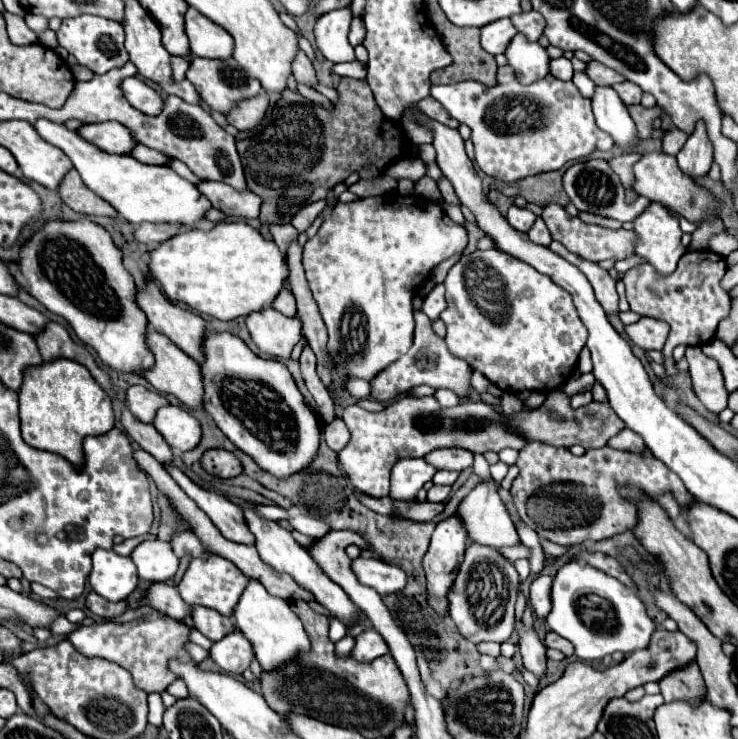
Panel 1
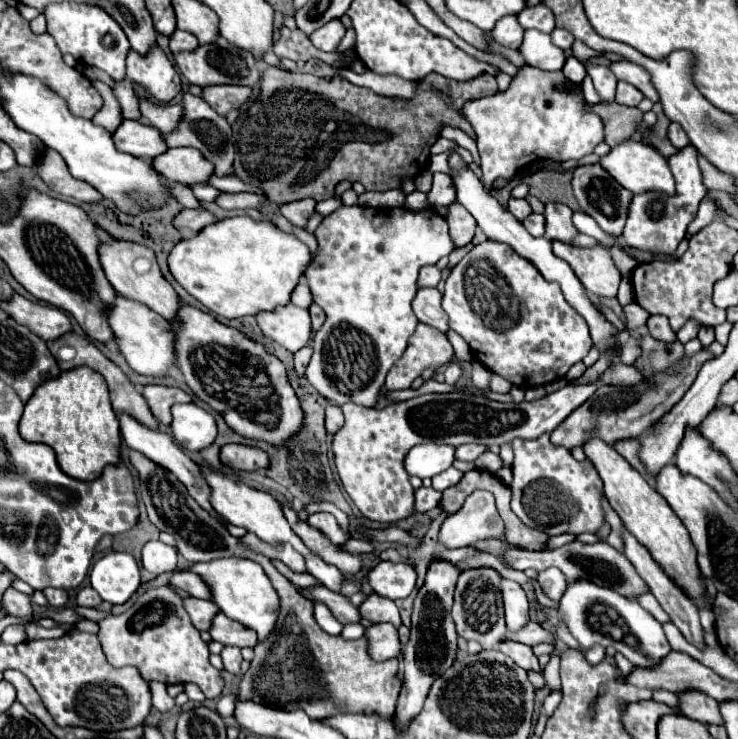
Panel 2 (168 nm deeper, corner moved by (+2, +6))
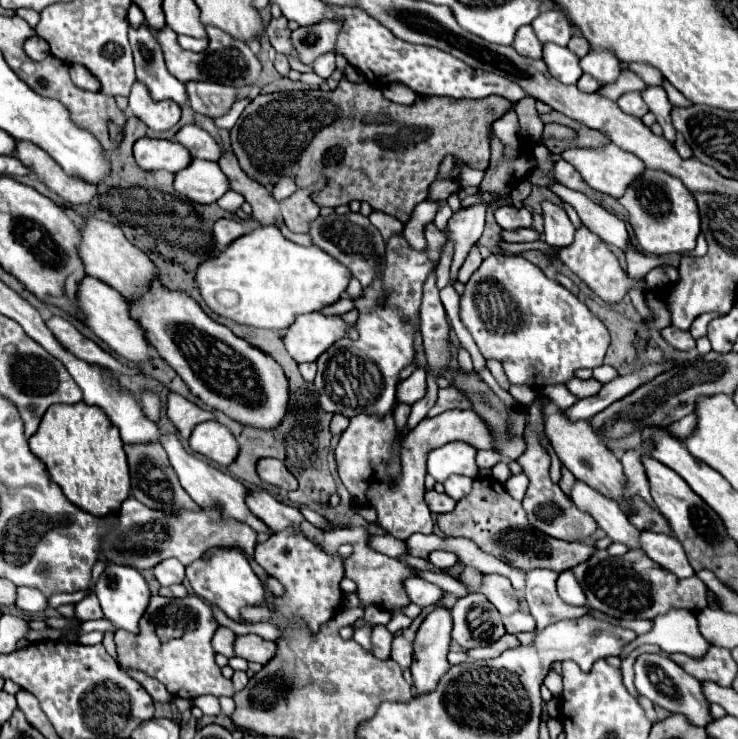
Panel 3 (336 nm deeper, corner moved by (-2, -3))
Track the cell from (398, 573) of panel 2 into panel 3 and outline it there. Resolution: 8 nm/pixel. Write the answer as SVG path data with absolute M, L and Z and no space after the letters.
M410 578L404 584L406 594L410 596L410 600L418 606L436 606L438 602L442 602L444 598L444 590L438 588L432 582L426 582L422 578Z

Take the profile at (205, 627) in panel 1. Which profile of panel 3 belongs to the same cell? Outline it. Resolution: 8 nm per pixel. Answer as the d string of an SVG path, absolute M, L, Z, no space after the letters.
M256 634L238 636L238 640L234 642L234 650L236 650L236 656L240 656L248 662L258 662L262 666L268 664L276 656L276 644L264 640Z

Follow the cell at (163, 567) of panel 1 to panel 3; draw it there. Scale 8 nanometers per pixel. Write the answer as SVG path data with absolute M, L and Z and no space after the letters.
M174 558L164 560L162 564L158 564L158 568L154 568L154 576L158 578L158 582L162 586L182 584L182 580L184 580L184 564L174 560Z

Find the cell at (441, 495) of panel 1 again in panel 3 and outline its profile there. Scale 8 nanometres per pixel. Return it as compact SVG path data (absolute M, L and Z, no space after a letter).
M450 476L446 482L444 482L444 488L446 488L446 494L452 496L454 500L460 500L462 496L466 496L472 488L472 480L468 476Z

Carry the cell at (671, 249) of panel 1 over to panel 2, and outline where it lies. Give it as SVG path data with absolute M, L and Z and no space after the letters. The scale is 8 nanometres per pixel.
M686 145L684 149L680 149L674 157L668 159L670 171L676 179L676 195L668 197L662 193L642 193L642 195L634 195L632 203L630 203L630 211L628 211L628 221L622 233L624 243L628 243L630 247L638 247L642 251L650 251L650 253L668 253L672 255L680 241L686 235L686 227L688 223L696 217L698 211L698 203L704 199L706 195L706 187L702 181L702 171L698 165L698 151L692 145Z

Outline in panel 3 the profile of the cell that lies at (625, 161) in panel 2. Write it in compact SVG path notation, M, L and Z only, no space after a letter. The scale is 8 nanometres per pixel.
M606 144L602 148L568 148L560 156L562 156L562 160L566 160L568 164L572 164L576 168L576 172L582 176L582 180L592 190L598 190L598 192L614 196L614 198L622 196L626 184L630 184L630 180L638 178L644 168L642 162L634 154L618 148L616 144Z

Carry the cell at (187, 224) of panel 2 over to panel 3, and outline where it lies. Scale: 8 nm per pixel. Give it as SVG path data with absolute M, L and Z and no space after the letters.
M222 218L222 220L218 220L218 224L214 224L214 238L216 238L220 250L224 250L228 244L232 244L242 234L246 234L246 228L236 220Z

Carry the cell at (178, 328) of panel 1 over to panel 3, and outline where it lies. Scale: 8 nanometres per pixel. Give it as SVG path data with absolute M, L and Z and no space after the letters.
M86 216L80 234L82 238L78 242L78 256L84 264L86 274L110 284L122 296L142 294L148 290L148 284L158 278L158 274L154 272L154 264L150 264L150 258L140 248L134 248L134 244L126 240L118 226Z

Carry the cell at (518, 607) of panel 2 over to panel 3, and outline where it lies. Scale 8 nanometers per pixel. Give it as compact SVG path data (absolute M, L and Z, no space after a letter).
M482 574L480 592L496 606L496 610L502 616L510 616L520 608L518 600L514 600L516 590L512 588L512 582L506 576L500 574Z

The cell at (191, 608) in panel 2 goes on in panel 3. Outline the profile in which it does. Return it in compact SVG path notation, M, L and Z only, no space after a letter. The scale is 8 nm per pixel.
M218 628L218 632L214 634L214 640L212 640L212 646L218 654L224 654L226 658L232 658L236 656L234 654L234 640L236 640L236 634L230 630L230 628Z

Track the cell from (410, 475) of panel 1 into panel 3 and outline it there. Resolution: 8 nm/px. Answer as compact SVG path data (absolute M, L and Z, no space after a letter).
M450 442L428 454L428 474L436 478L436 482L444 482L452 474L466 474L470 478L480 476L480 468L476 464L476 448L466 442Z

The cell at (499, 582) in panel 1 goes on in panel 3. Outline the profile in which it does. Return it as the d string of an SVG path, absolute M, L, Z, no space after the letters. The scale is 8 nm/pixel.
M478 592L456 600L450 614L454 622L452 638L464 650L492 644L506 634L500 612Z

